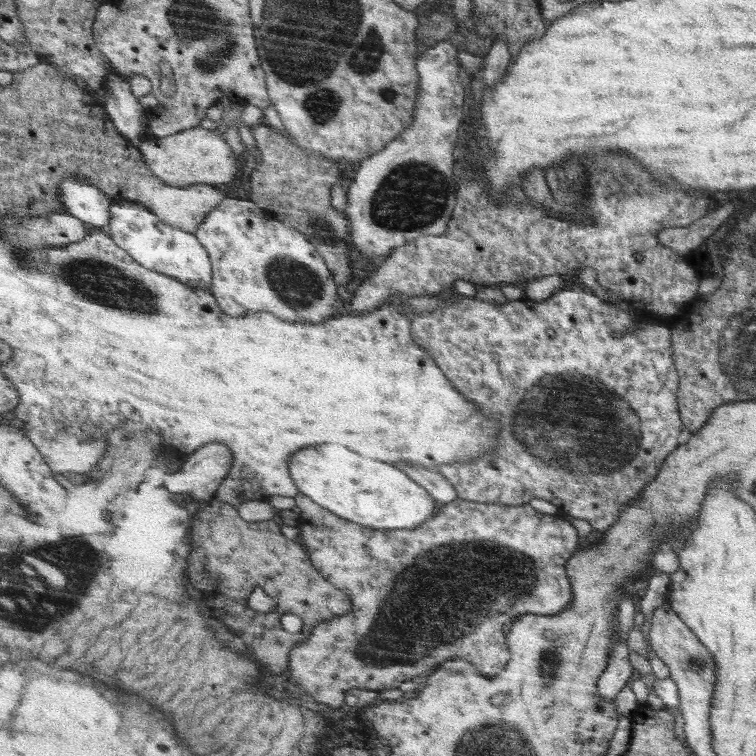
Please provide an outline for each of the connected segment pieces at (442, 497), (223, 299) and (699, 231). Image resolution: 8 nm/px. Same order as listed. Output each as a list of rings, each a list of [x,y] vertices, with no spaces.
[[[406,462],[398,464],[398,468],[402,468],[402,472],[410,472],[410,476],[414,476],[414,480],[418,480],[417,483],[422,484],[422,488],[427,489],[440,504],[452,502],[457,497],[452,484],[434,469],[428,470],[424,466],[414,466]]]
[[[226,198],[209,212],[197,228],[198,240],[210,248],[210,260],[214,260],[214,284],[211,292],[220,307],[230,316],[241,317],[255,312],[271,312],[290,322],[318,324],[326,322],[334,314],[336,284],[331,269],[317,252],[315,245],[297,229],[290,228],[276,217],[270,216],[249,199]]]
[[[734,206],[715,208],[714,212],[704,215],[696,222],[685,227],[670,227],[658,232],[658,239],[674,252],[690,257],[692,250],[698,248],[704,240],[713,235],[722,222],[734,212]]]

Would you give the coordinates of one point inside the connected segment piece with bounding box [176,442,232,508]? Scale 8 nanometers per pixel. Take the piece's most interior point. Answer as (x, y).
(202, 473)

